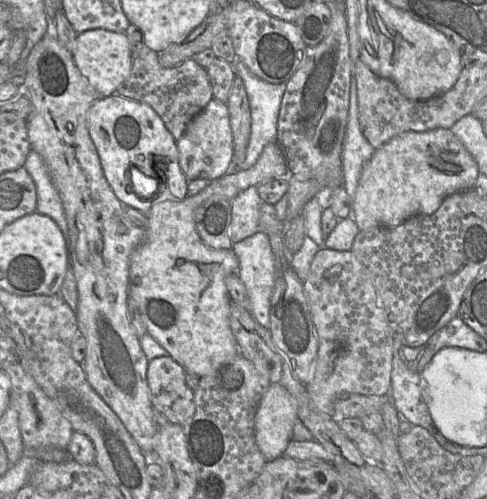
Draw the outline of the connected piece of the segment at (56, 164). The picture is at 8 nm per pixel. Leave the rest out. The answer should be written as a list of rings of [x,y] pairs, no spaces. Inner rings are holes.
[[[46,34],[40,41],[38,41],[27,58],[27,74],[25,77],[25,81],[23,86],[21,87],[22,92],[28,96],[31,105],[32,112],[27,119],[27,129],[28,129],[28,138],[30,142],[31,149],[36,151],[44,160],[51,179],[58,190],[60,198],[62,200],[63,208],[66,215],[67,225],[68,225],[68,234],[71,242],[71,247],[69,248],[69,260],[72,258],[72,267],[73,272],[77,282],[77,290],[78,290],[78,304],[76,310],[76,318],[78,322],[78,334],[81,334],[85,337],[87,342],[86,355],[84,361],[82,362],[82,366],[84,368],[86,377],[90,385],[93,389],[99,394],[99,396],[107,403],[107,405],[115,412],[115,414],[120,418],[122,423],[124,424],[127,431],[131,434],[131,436],[135,439],[140,449],[144,454],[146,454],[149,458],[155,458],[154,448],[157,442],[158,435],[158,425],[155,422],[155,418],[153,416],[153,406],[151,404],[150,399],[150,390],[147,382],[147,368],[148,368],[148,359],[144,354],[139,339],[133,325],[131,324],[128,317],[128,296],[129,296],[129,268],[130,268],[130,260],[135,249],[144,241],[146,230],[144,227],[135,226],[125,215],[125,207],[123,203],[116,197],[112,188],[110,187],[106,177],[104,175],[101,161],[96,150],[96,147],[90,137],[87,123],[88,110],[90,106],[101,98],[100,94],[94,89],[87,79],[81,75],[79,70],[77,69],[72,53],[68,51],[57,39],[55,35]],[[71,123],[73,132],[69,133],[67,130],[67,124]]]

